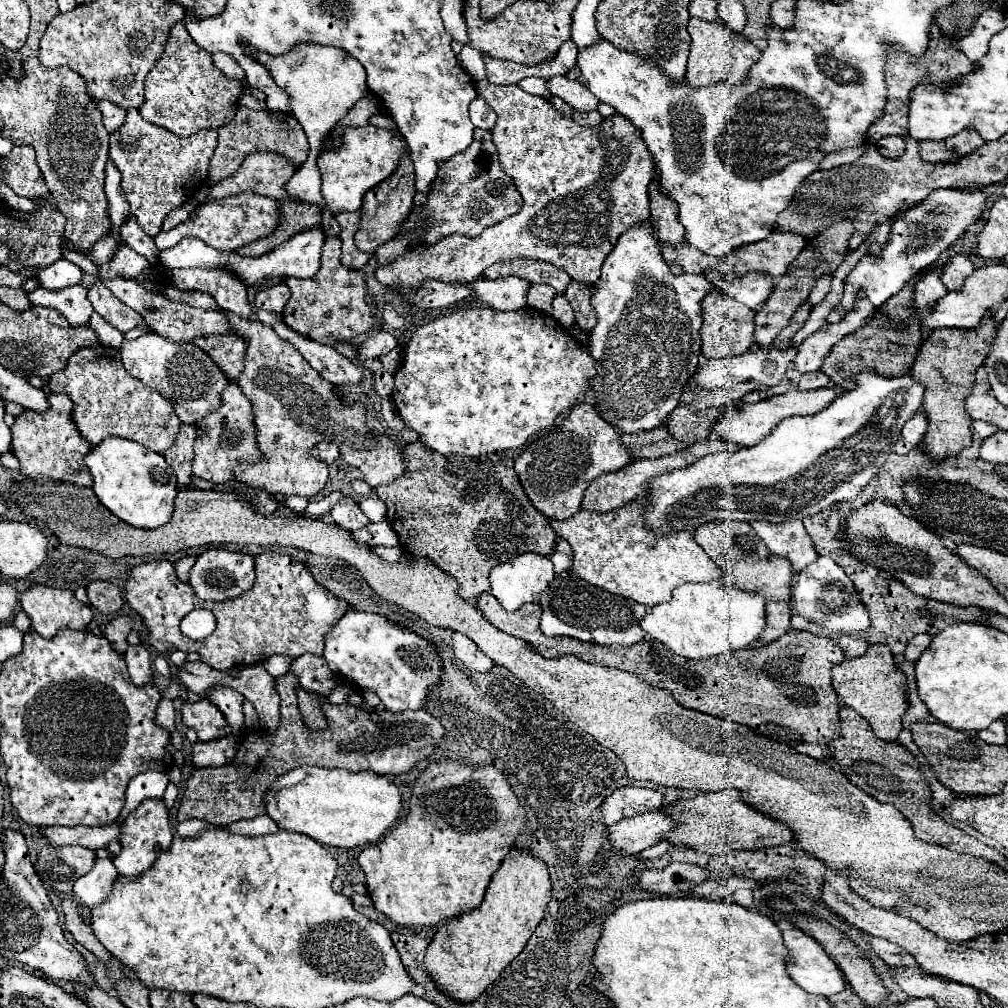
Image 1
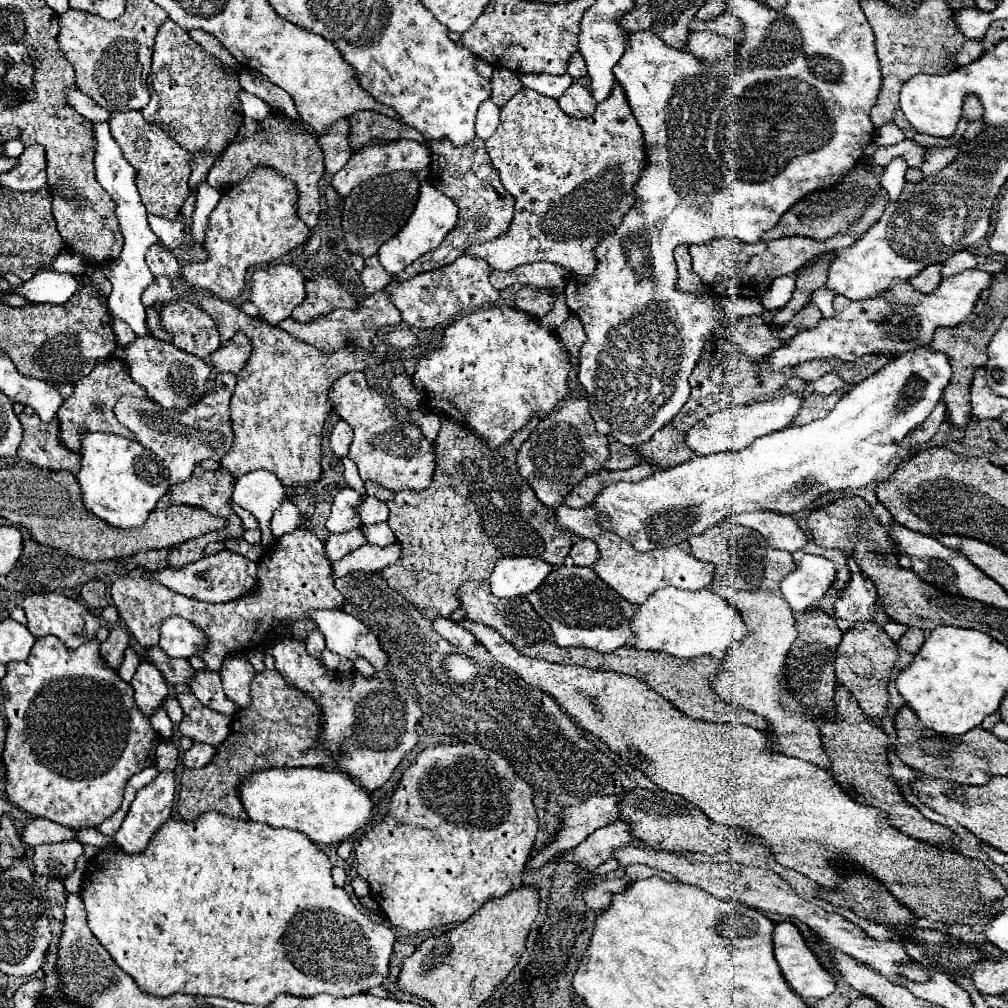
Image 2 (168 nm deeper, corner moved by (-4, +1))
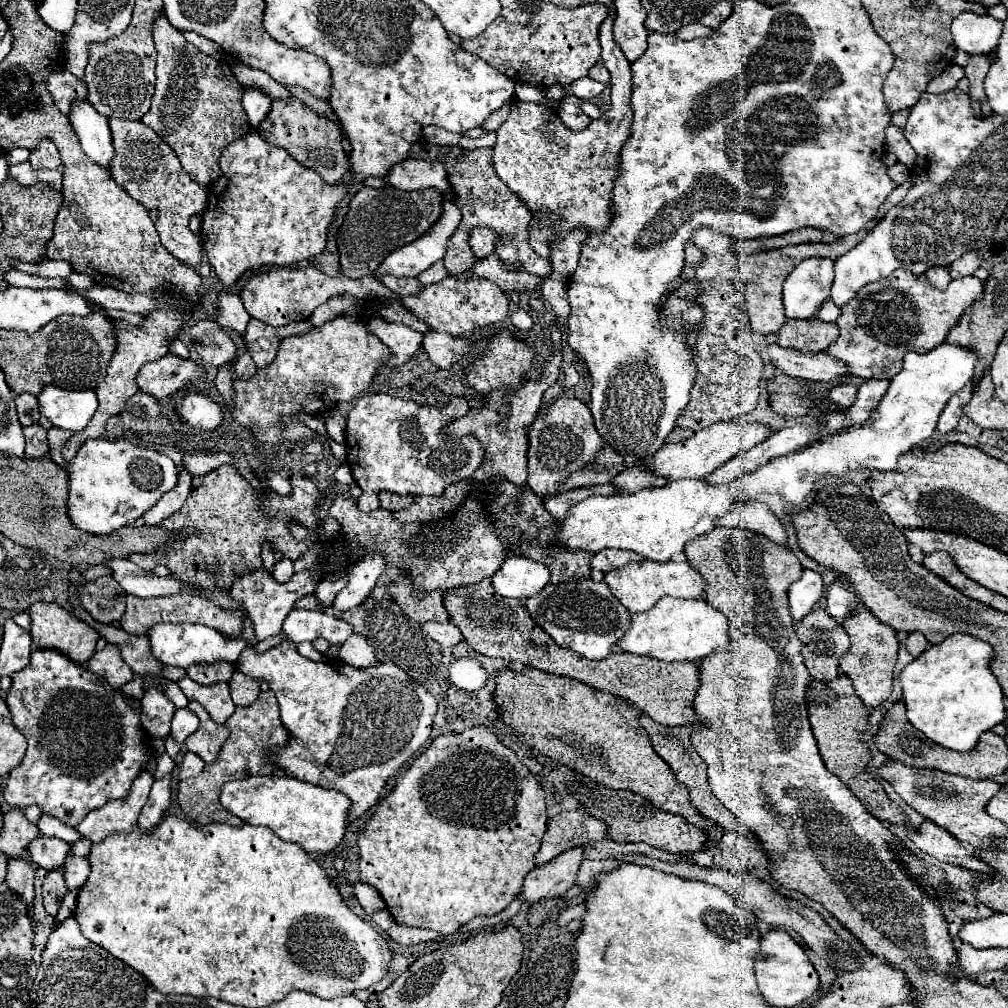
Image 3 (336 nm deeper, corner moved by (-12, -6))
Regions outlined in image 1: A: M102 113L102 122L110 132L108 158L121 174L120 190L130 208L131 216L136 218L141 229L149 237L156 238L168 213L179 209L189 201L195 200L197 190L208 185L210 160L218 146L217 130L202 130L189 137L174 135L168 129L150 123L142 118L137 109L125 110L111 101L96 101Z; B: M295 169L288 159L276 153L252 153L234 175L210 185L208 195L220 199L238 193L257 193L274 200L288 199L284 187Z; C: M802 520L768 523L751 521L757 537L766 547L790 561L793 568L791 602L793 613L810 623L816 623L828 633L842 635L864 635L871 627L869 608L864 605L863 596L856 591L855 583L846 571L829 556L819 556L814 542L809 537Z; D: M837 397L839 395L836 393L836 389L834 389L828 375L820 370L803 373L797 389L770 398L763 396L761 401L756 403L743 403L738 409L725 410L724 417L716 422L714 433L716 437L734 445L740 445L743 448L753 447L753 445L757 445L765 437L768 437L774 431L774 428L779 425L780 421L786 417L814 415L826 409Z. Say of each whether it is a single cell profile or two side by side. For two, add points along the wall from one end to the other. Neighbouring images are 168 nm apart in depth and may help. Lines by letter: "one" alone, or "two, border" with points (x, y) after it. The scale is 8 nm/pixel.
A: two, border (127, 110), (126, 119), (122, 126), (111, 134)
B: one
C: two, border (818, 555), (805, 568), (794, 573)
D: two, border (831, 385), (810, 390), (796, 389)

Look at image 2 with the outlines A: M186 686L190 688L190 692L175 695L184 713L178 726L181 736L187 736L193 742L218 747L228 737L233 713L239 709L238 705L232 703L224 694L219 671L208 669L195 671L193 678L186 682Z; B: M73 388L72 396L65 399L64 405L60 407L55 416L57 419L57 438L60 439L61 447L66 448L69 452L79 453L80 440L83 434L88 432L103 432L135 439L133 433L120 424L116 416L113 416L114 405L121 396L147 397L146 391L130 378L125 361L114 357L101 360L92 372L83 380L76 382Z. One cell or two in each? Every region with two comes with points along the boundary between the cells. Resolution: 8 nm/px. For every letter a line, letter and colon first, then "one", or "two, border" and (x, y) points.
A: two, border (190, 691), (201, 703), (231, 717)
B: one

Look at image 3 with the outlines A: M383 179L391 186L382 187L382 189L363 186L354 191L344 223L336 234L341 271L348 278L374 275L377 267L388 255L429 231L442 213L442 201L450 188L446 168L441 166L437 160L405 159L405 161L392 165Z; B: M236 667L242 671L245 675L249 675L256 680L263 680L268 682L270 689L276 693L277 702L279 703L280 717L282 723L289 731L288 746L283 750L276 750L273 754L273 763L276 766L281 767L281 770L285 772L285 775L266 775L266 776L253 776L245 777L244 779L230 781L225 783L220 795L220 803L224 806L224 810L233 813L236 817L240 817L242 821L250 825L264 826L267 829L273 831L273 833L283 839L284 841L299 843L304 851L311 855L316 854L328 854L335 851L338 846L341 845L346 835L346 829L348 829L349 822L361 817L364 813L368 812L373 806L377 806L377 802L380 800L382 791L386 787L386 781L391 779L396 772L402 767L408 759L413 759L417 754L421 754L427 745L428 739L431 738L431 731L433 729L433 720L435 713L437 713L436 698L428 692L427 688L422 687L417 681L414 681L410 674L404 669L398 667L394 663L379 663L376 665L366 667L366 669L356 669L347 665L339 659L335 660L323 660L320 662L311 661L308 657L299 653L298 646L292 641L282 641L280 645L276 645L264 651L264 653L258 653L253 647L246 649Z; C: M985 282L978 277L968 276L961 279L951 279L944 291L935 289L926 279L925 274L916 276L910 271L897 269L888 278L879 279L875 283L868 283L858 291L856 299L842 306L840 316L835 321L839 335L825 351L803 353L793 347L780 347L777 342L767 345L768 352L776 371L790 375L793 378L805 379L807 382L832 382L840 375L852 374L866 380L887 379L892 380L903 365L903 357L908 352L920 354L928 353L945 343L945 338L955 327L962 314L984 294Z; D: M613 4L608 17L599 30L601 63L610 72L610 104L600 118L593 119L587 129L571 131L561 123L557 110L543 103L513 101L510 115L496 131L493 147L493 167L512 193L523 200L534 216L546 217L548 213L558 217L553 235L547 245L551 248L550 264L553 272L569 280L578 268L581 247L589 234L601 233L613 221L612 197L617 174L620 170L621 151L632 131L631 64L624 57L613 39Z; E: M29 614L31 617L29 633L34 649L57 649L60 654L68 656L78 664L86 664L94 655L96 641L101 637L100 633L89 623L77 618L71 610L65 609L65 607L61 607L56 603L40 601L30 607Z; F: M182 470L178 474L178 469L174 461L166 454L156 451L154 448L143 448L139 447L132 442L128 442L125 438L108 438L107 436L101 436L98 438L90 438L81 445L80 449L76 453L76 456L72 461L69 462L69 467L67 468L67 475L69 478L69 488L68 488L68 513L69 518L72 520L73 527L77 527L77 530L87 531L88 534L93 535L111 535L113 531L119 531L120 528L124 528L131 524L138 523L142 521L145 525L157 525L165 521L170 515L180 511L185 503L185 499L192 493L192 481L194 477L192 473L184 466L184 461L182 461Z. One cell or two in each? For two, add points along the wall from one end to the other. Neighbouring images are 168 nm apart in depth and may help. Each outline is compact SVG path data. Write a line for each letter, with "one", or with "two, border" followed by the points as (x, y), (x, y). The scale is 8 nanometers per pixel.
A: two, border (391, 186), (400, 189), (435, 188), (443, 195)
B: two, border (285, 774), (288, 773), (292, 777), (343, 792), (352, 804), (348, 812), (349, 821)
C: two, border (824, 352), (837, 358), (849, 373)
D: two, border (588, 234), (581, 227), (577, 227), (561, 236), (553, 244), (552, 248)
E: one
F: two, border (179, 474), (176, 484), (140, 518), (141, 520)

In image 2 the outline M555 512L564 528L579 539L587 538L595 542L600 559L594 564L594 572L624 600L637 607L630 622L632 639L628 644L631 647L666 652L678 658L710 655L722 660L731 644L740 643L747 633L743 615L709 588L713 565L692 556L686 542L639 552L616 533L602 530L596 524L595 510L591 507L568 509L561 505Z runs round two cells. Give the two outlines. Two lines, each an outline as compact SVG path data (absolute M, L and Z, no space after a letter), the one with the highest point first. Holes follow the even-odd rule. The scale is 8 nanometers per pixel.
M560 507L555 509L559 523L579 539L593 540L599 548L600 559L594 564L594 572L613 588L624 600L634 607L644 604L652 593L660 588L673 586L681 590L701 590L709 587L713 578L713 565L697 560L689 551L687 543L677 546L658 548L646 552L636 551L632 544L619 538L616 533L607 532L596 524L595 510L591 507L574 509Z
M668 586L658 589L637 606L630 622L632 639L628 644L638 650L666 652L678 658L710 655L722 660L731 644L740 643L747 633L742 617L709 587L692 592Z

